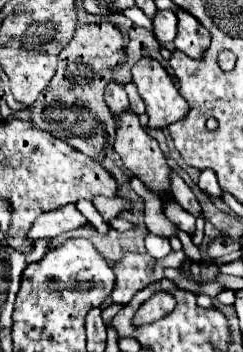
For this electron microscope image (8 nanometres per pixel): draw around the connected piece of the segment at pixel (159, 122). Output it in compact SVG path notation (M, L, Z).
M141 58L133 66L133 82L147 104L149 128L165 128L189 110L167 70L153 58Z

